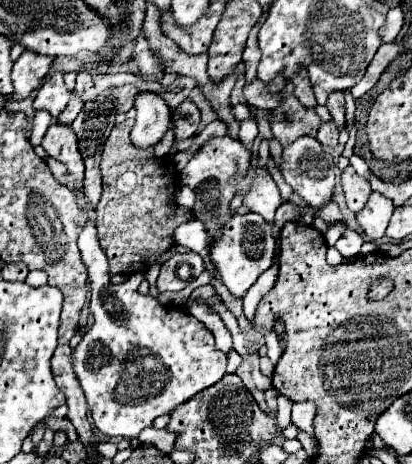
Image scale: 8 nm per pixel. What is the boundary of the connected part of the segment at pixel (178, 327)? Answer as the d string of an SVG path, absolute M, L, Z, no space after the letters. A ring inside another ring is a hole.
M87 221L87 225L83 227L83 231L81 231L81 235L79 235L79 251L81 251L83 263L85 263L85 267L87 267L87 271L89 271L89 281L91 281L91 303L89 303L89 307L91 307L91 313L95 315L95 323L93 323L93 327L85 333L85 337L79 341L79 345L73 349L73 353L71 353L71 365L75 367L75 375L77 375L79 385L83 387L83 393L85 393L85 397L87 397L89 411L91 411L91 417L93 417L95 427L97 427L103 435L109 435L109 437L129 437L129 439L133 439L133 437L137 437L145 427L149 427L157 417L161 417L161 415L165 415L165 413L171 413L177 405L189 401L189 399L191 399L193 395L197 395L199 391L203 391L203 389L215 385L217 381L221 381L223 375L225 375L225 371L227 371L227 355L215 347L213 333L211 333L201 321L197 321L189 311L185 313L181 307L161 305L161 303L159 303L157 299L153 299L151 295L141 295L141 293L138 292L138 287L141 281L145 279L144 272L137 271L137 273L130 274L125 285L111 285L111 281L109 281L111 275L109 275L109 267L107 267L107 257L101 255L101 247L99 247L99 241L97 241L97 229L95 229L95 223L93 223L93 221Z

